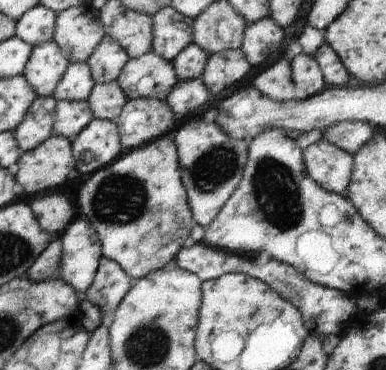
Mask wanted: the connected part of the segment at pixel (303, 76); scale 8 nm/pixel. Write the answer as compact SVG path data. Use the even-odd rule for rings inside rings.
M299 53L290 64L293 83L297 88L305 91L306 95L317 95L326 88L327 83L323 73L313 56Z

